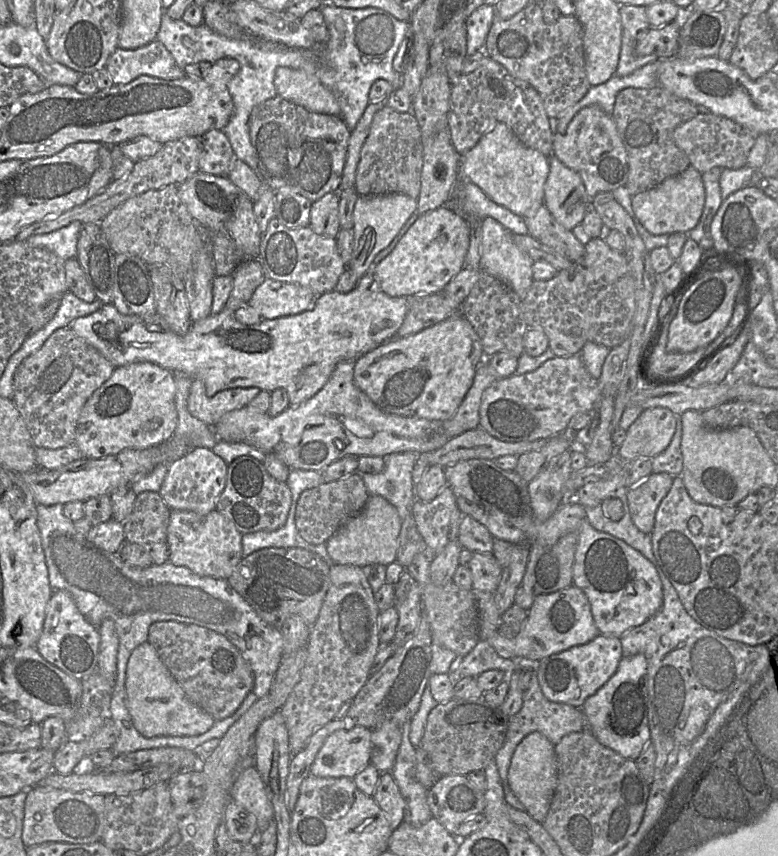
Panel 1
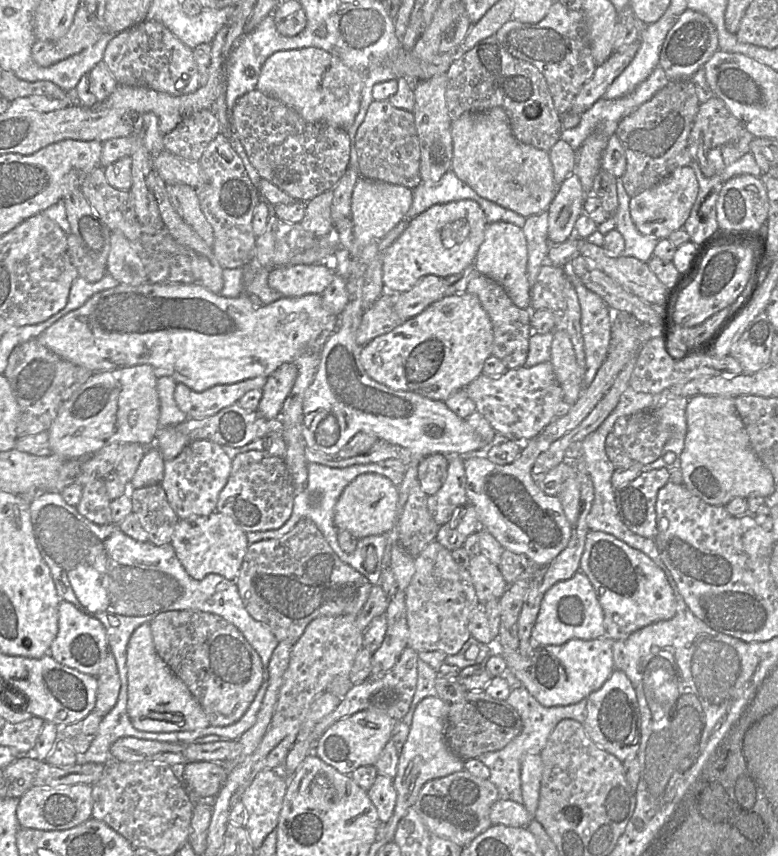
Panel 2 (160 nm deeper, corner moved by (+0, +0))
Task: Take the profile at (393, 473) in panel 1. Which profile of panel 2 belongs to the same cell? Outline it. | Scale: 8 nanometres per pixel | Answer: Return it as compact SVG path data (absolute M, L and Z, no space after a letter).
M309 463L308 479L305 488L295 489L293 509L290 518L284 525L282 525L278 529L247 533L249 544L256 543L265 539L280 538L290 532L301 519L307 518L315 523L317 528L322 533L324 539L335 552L335 554L339 557L339 559L342 560L344 563L350 565L362 575L364 575L365 573L365 553L363 549L367 546L373 546L375 548L376 565L379 565L379 567L381 567L386 546L388 544L392 544L392 542L397 542L397 522L395 528L388 533L367 536L365 538L359 539L354 551L351 553L346 553L341 549L338 542L338 530L334 524L334 509L342 491L357 476L365 473L376 473L385 476L386 478L390 479L397 488L401 485L404 479L403 473L398 473L391 468L382 466L379 463L353 465L346 468L332 468L322 464Z

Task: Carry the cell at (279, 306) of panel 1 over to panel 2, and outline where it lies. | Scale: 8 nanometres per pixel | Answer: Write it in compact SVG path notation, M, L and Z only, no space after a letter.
M325 263L285 265L270 270L268 285L283 297L320 295L335 274Z

